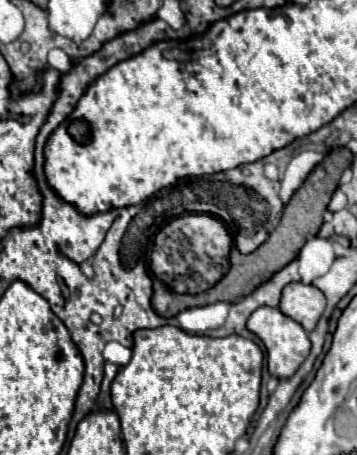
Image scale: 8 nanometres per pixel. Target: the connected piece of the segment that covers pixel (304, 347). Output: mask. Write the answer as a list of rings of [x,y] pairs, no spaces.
[[[258,307],[246,323],[248,331],[252,331],[254,335],[258,335],[268,351],[268,371],[272,375],[276,375],[278,379],[284,377],[292,377],[296,373],[296,369],[302,365],[302,361],[308,357],[310,353],[310,339],[308,333],[304,331],[304,327],[294,321],[292,317],[284,315],[280,309],[274,307]]]

